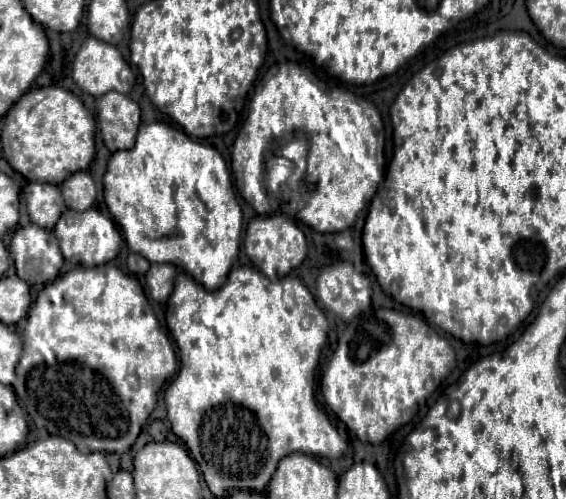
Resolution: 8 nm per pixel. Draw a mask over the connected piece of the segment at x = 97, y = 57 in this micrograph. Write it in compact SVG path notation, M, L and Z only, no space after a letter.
M87 37L73 61L73 81L77 83L77 87L81 91L85 91L93 97L101 97L109 91L121 91L127 95L127 93L131 93L131 89L135 85L135 75L113 45L109 45L101 39L95 39L95 37Z

